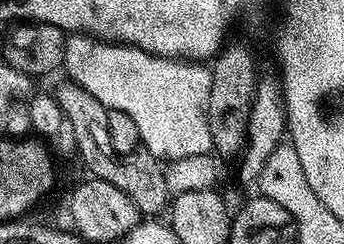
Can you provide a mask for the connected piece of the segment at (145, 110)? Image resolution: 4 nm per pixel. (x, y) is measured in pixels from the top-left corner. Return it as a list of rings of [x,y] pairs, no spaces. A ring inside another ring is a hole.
[[[73,34],[65,41],[65,62],[63,68],[64,71],[69,71],[68,79],[72,83],[78,84],[83,90],[87,90],[87,94],[91,94],[91,98],[95,98],[104,108],[108,108],[110,113],[117,114],[117,112],[122,112],[133,123],[133,128],[137,131],[138,138],[145,143],[143,148],[148,155],[155,156],[162,162],[170,162],[172,160],[192,158],[196,155],[207,155],[213,152],[213,139],[211,138],[211,130],[209,129],[211,71],[204,63],[186,62],[180,58],[170,58],[167,56],[152,56],[149,52],[145,52],[141,48],[106,42],[84,34]]]

